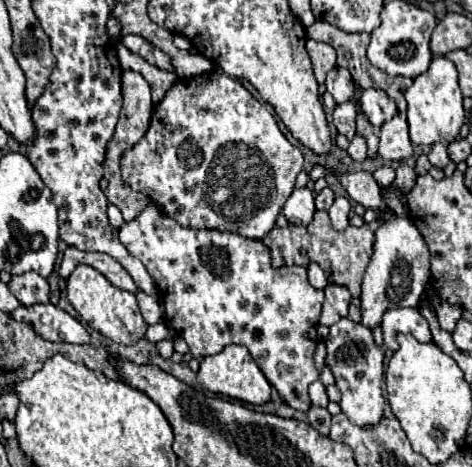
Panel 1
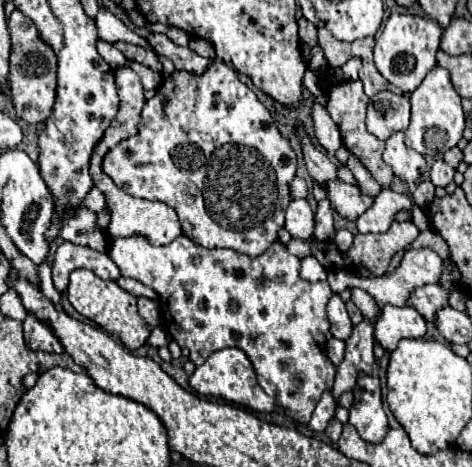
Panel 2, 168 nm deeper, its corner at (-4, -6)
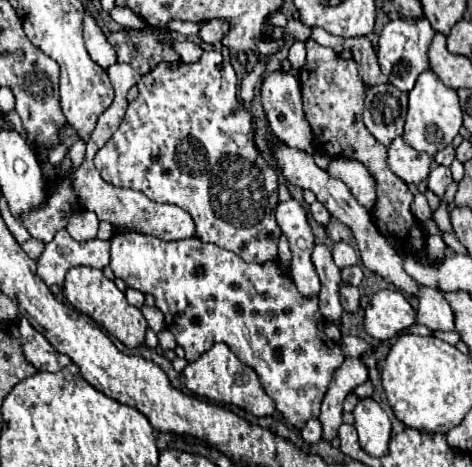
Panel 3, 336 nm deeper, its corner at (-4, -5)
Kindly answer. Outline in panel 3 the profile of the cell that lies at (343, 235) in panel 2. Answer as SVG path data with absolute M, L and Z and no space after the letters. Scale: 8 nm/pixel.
M336 242L332 256L334 256L334 262L338 268L348 268L348 266L354 266L358 262L354 248L346 242Z

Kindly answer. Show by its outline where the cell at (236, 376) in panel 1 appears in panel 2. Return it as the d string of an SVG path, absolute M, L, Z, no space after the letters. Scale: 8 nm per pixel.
M226 347L226 349L214 351L204 361L204 365L196 367L196 371L190 375L190 385L196 393L206 395L206 397L224 399L224 401L248 407L252 411L262 411L262 413L272 413L274 411L274 397L264 393L264 389L258 383L256 371L254 371L250 359L248 359L248 355L238 347Z

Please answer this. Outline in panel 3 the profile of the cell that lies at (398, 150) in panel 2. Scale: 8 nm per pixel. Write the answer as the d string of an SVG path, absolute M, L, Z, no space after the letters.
M396 138L388 148L388 166L408 184L420 184L430 172L432 158L424 152L410 148L402 138Z

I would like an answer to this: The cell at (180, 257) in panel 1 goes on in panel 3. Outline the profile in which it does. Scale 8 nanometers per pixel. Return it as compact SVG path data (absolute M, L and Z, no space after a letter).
M128 232L112 238L110 268L116 278L126 282L126 286L156 298L156 308L162 310L166 328L184 348L188 362L200 358L216 342L224 342L240 362L256 370L266 394L274 400L276 410L290 426L300 430L308 420L318 418L320 402L332 382L332 374L340 368L340 362L344 362L344 352L324 334L324 318L318 310L318 298L304 298L296 290L290 274L280 270L276 260L264 264L244 262L238 254L216 244L204 244L198 238L166 242L156 236Z

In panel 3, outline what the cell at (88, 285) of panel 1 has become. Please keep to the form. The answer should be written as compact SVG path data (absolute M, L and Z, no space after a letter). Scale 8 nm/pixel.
M76 266L68 270L66 282L64 282L64 296L78 312L88 314L98 326L102 326L108 334L118 338L126 348L136 348L144 342L144 332L148 324L142 312L126 302L124 292L120 292L116 284L102 274L102 270L90 268L90 266Z

